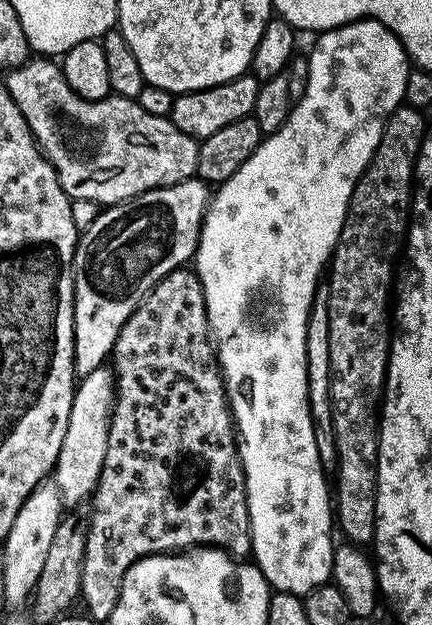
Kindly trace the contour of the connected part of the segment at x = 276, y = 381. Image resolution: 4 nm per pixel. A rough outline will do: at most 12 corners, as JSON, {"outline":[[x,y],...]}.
{"outline":[[372,18],[213,191],[192,269],[253,565],[333,575],[304,340],[412,63]]}

